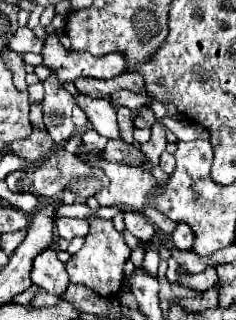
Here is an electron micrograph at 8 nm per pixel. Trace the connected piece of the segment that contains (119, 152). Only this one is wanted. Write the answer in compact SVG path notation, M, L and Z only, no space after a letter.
M110 140L102 150L106 162L124 162L128 166L142 166L144 154L134 148L132 144L126 144L122 140Z

